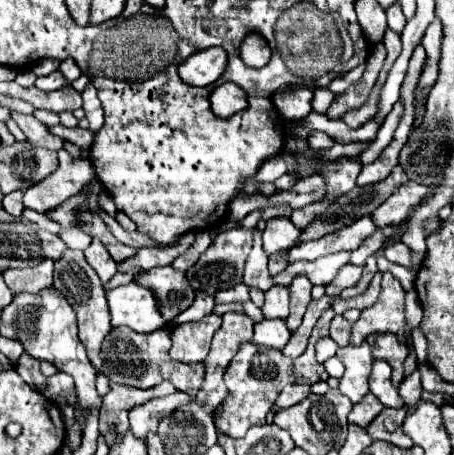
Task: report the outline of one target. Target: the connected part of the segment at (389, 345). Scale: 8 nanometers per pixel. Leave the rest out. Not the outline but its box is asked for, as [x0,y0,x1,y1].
[367,332,407,386]

